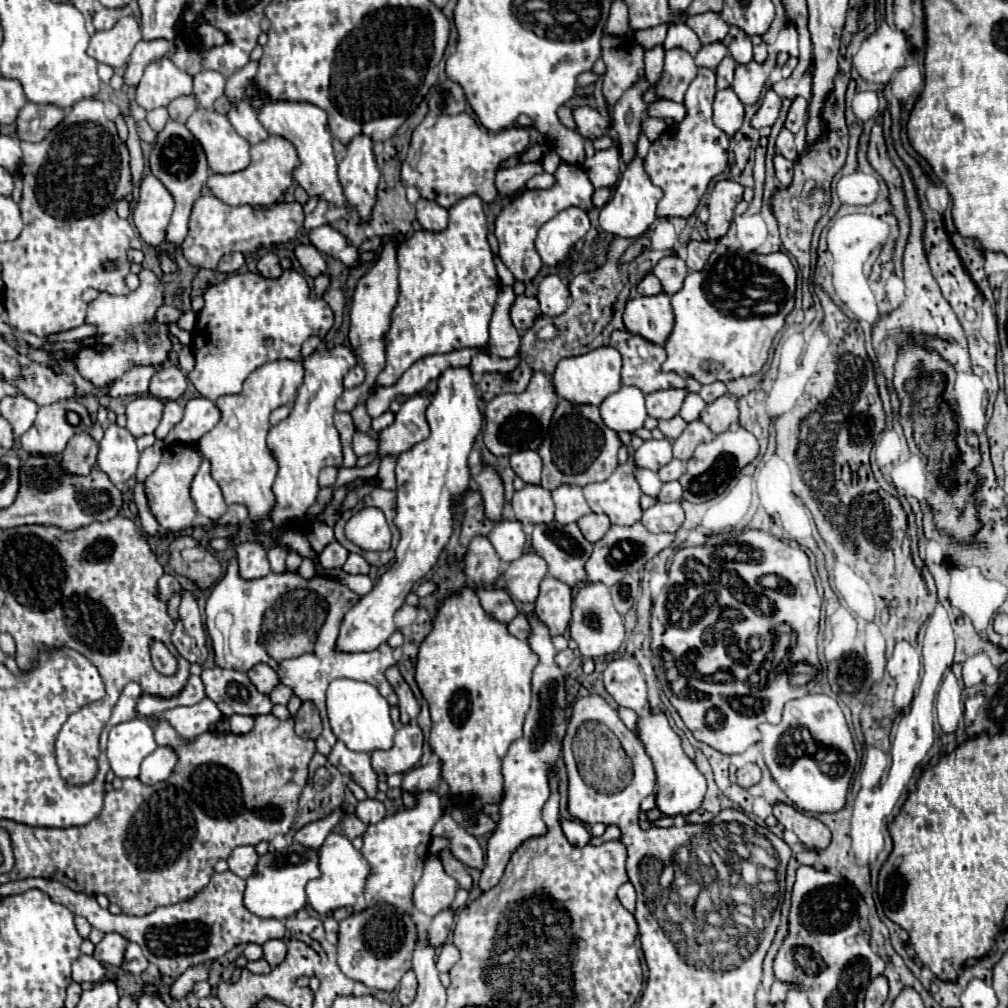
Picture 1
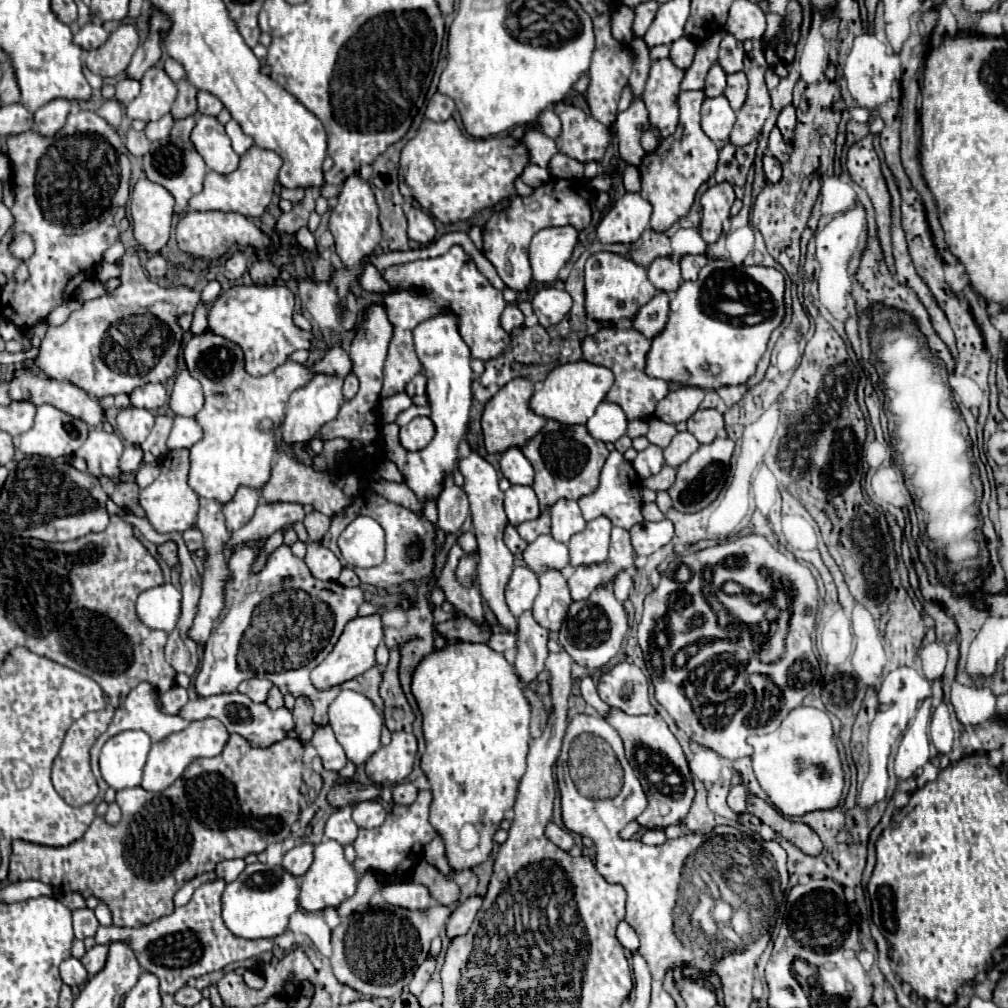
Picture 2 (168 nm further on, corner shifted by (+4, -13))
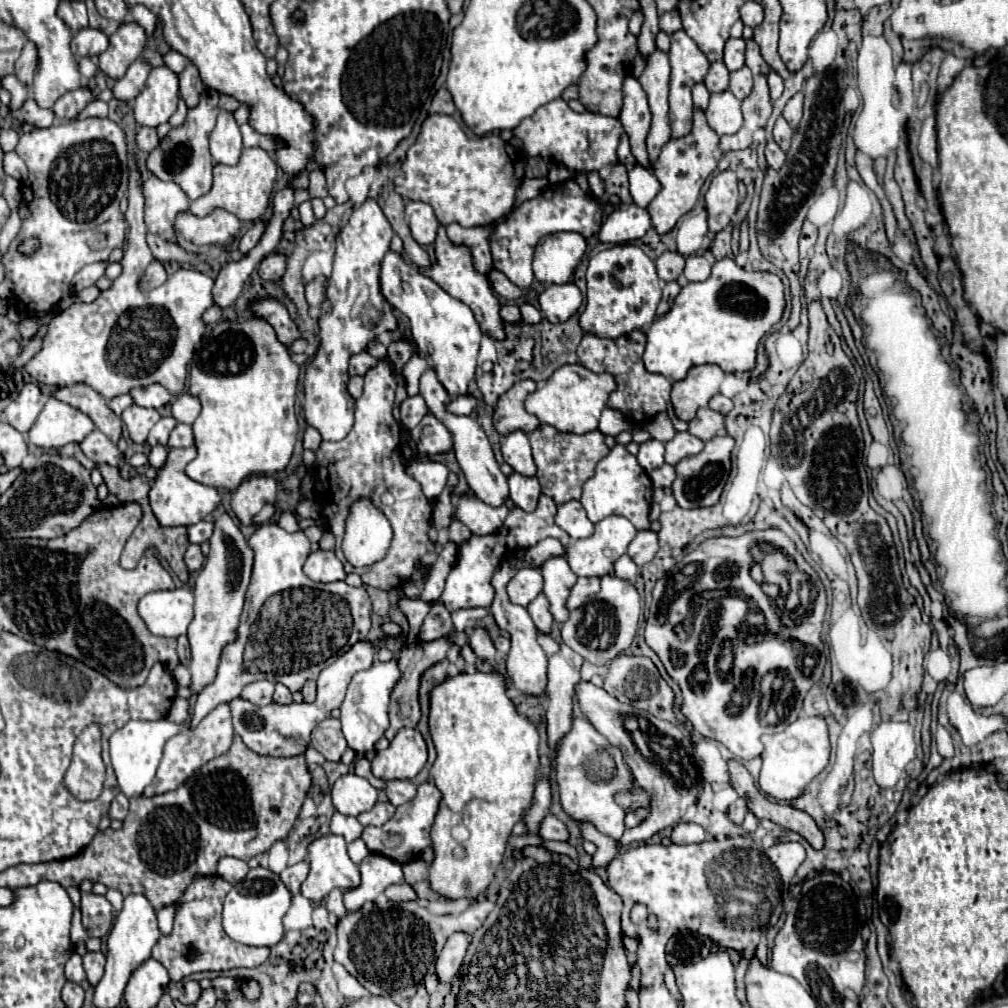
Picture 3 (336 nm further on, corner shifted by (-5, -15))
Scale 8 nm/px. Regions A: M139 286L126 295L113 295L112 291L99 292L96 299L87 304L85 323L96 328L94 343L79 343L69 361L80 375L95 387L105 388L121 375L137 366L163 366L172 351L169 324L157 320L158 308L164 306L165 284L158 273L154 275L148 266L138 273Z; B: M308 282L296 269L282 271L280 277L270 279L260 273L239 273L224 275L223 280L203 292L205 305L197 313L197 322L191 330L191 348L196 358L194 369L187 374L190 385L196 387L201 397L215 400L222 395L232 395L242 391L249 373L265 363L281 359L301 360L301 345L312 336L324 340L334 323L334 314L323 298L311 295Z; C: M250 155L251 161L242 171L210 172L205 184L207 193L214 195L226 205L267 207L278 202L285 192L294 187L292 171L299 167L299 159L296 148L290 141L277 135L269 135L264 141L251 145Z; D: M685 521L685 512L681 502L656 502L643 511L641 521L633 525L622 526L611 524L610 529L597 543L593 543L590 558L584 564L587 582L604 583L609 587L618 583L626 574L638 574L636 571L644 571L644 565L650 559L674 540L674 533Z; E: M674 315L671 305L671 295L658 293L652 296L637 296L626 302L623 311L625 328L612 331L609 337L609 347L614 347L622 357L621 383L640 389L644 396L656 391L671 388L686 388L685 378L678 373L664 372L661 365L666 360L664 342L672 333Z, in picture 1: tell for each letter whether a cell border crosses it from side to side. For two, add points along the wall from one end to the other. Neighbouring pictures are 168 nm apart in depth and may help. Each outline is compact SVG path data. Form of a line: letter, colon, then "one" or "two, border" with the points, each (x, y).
A: one
B: one
C: one
D: two, border (641, 521), (651, 532), (671, 532), (673, 534)
E: two, border (625, 328), (644, 337), (662, 346)

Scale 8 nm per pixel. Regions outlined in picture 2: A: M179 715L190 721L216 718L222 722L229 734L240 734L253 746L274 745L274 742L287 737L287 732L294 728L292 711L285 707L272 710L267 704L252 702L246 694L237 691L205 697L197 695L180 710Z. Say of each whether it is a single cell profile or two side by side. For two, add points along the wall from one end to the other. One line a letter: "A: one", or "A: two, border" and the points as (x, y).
A: one

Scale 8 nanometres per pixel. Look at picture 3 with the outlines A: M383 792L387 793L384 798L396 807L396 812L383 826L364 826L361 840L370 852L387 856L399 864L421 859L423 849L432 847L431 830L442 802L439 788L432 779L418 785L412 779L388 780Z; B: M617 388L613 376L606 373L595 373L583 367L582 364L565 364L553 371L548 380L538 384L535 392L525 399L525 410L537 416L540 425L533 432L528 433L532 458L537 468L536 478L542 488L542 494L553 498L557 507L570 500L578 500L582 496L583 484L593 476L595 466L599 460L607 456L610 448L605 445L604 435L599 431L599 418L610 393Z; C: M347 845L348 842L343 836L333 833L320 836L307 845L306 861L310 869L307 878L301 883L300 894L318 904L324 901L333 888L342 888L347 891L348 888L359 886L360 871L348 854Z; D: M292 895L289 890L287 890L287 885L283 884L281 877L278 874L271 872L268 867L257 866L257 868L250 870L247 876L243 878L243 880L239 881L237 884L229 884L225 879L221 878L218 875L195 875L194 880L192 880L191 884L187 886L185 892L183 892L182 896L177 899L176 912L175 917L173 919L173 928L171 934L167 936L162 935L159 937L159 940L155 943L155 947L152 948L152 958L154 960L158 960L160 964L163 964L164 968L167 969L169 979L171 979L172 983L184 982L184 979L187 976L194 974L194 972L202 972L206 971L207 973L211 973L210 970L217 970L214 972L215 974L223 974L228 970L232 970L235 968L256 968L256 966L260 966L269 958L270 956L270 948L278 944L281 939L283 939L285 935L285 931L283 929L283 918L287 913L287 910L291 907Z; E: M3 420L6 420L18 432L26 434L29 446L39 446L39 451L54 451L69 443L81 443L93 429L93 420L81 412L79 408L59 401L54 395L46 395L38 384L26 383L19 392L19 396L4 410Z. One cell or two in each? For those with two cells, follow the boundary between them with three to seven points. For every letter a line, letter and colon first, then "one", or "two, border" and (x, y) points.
A: two, border (417, 785), (415, 794), (411, 799), (395, 806)
B: two, border (540, 425), (552, 425), (559, 431), (579, 434), (598, 429)
C: one
D: two, border (232, 885), (223, 901), (222, 929), (235, 941), (247, 945), (266, 946), (269, 949)
E: two, border (49, 396), (37, 415), (26, 434)

